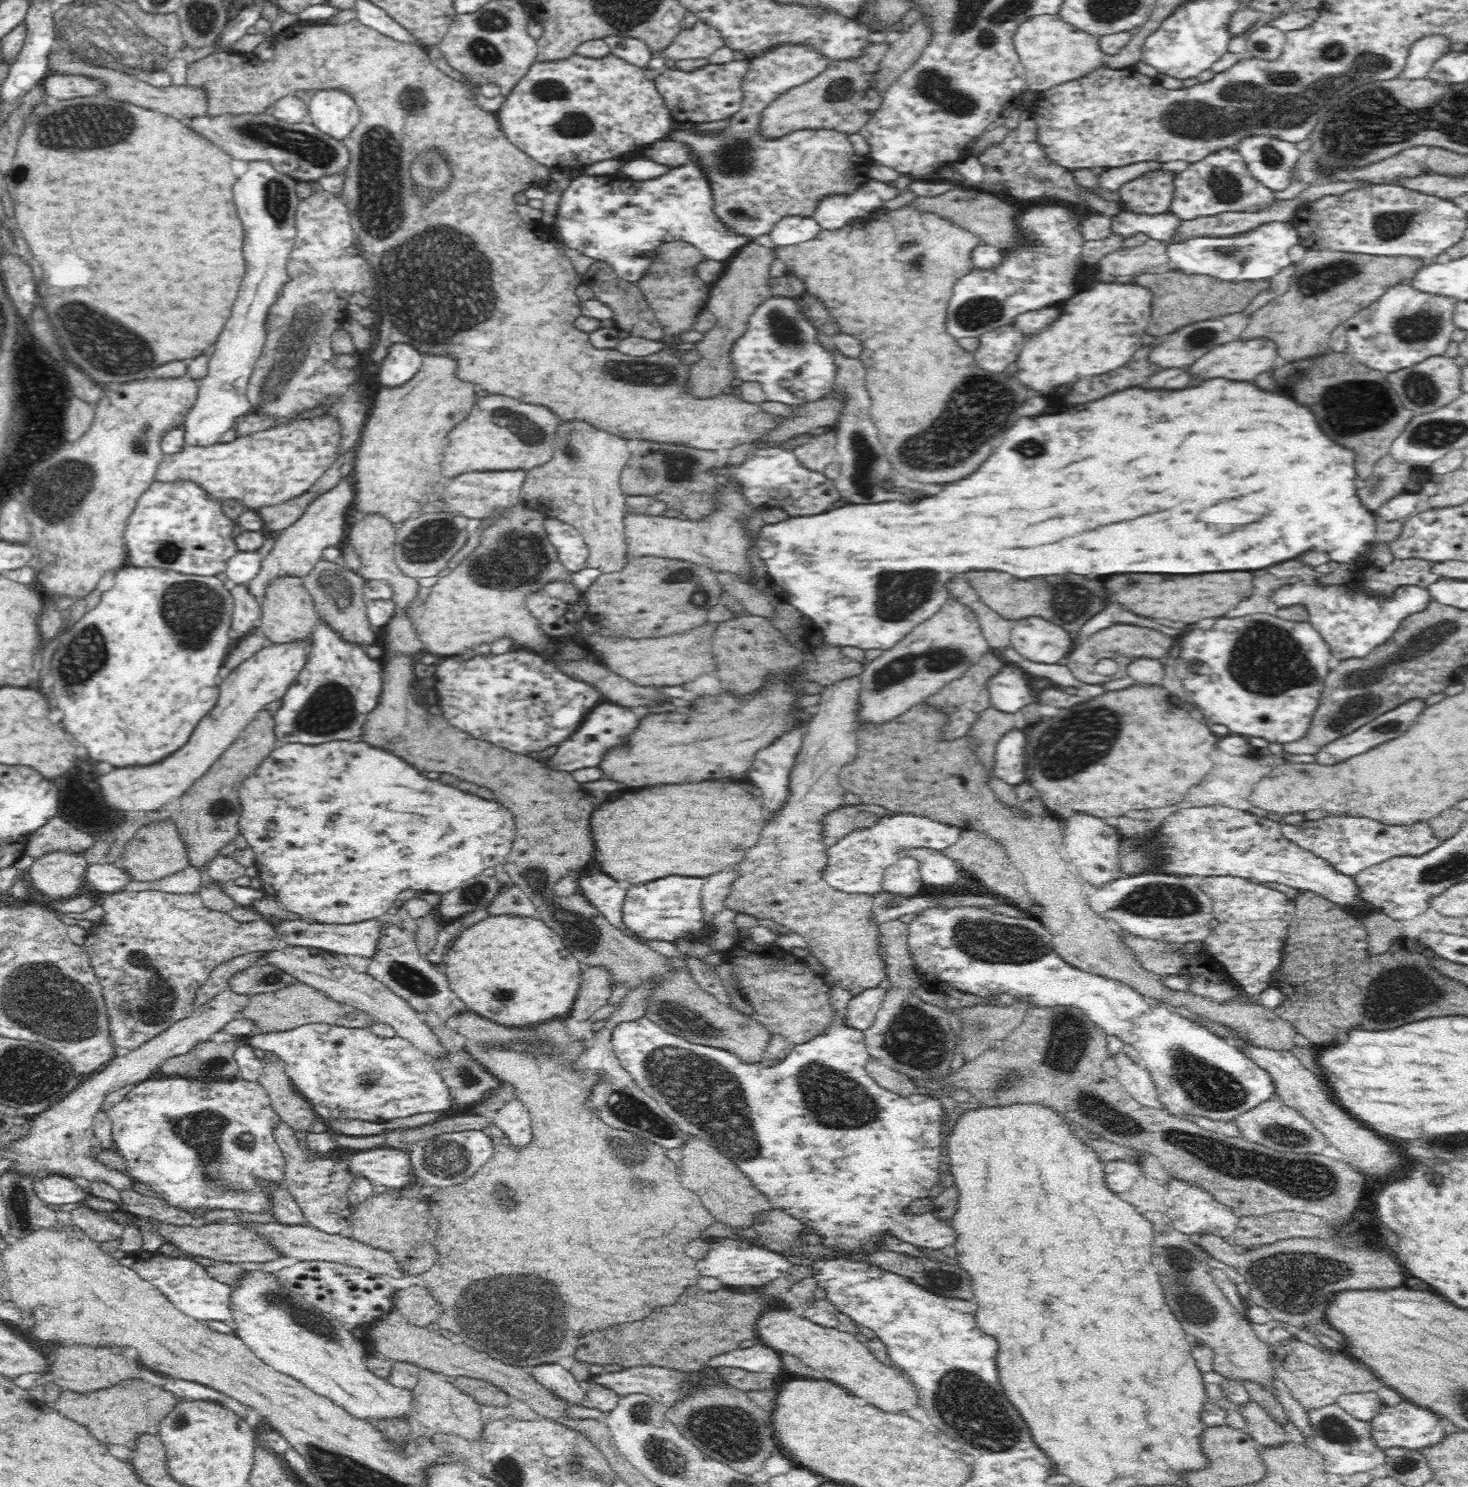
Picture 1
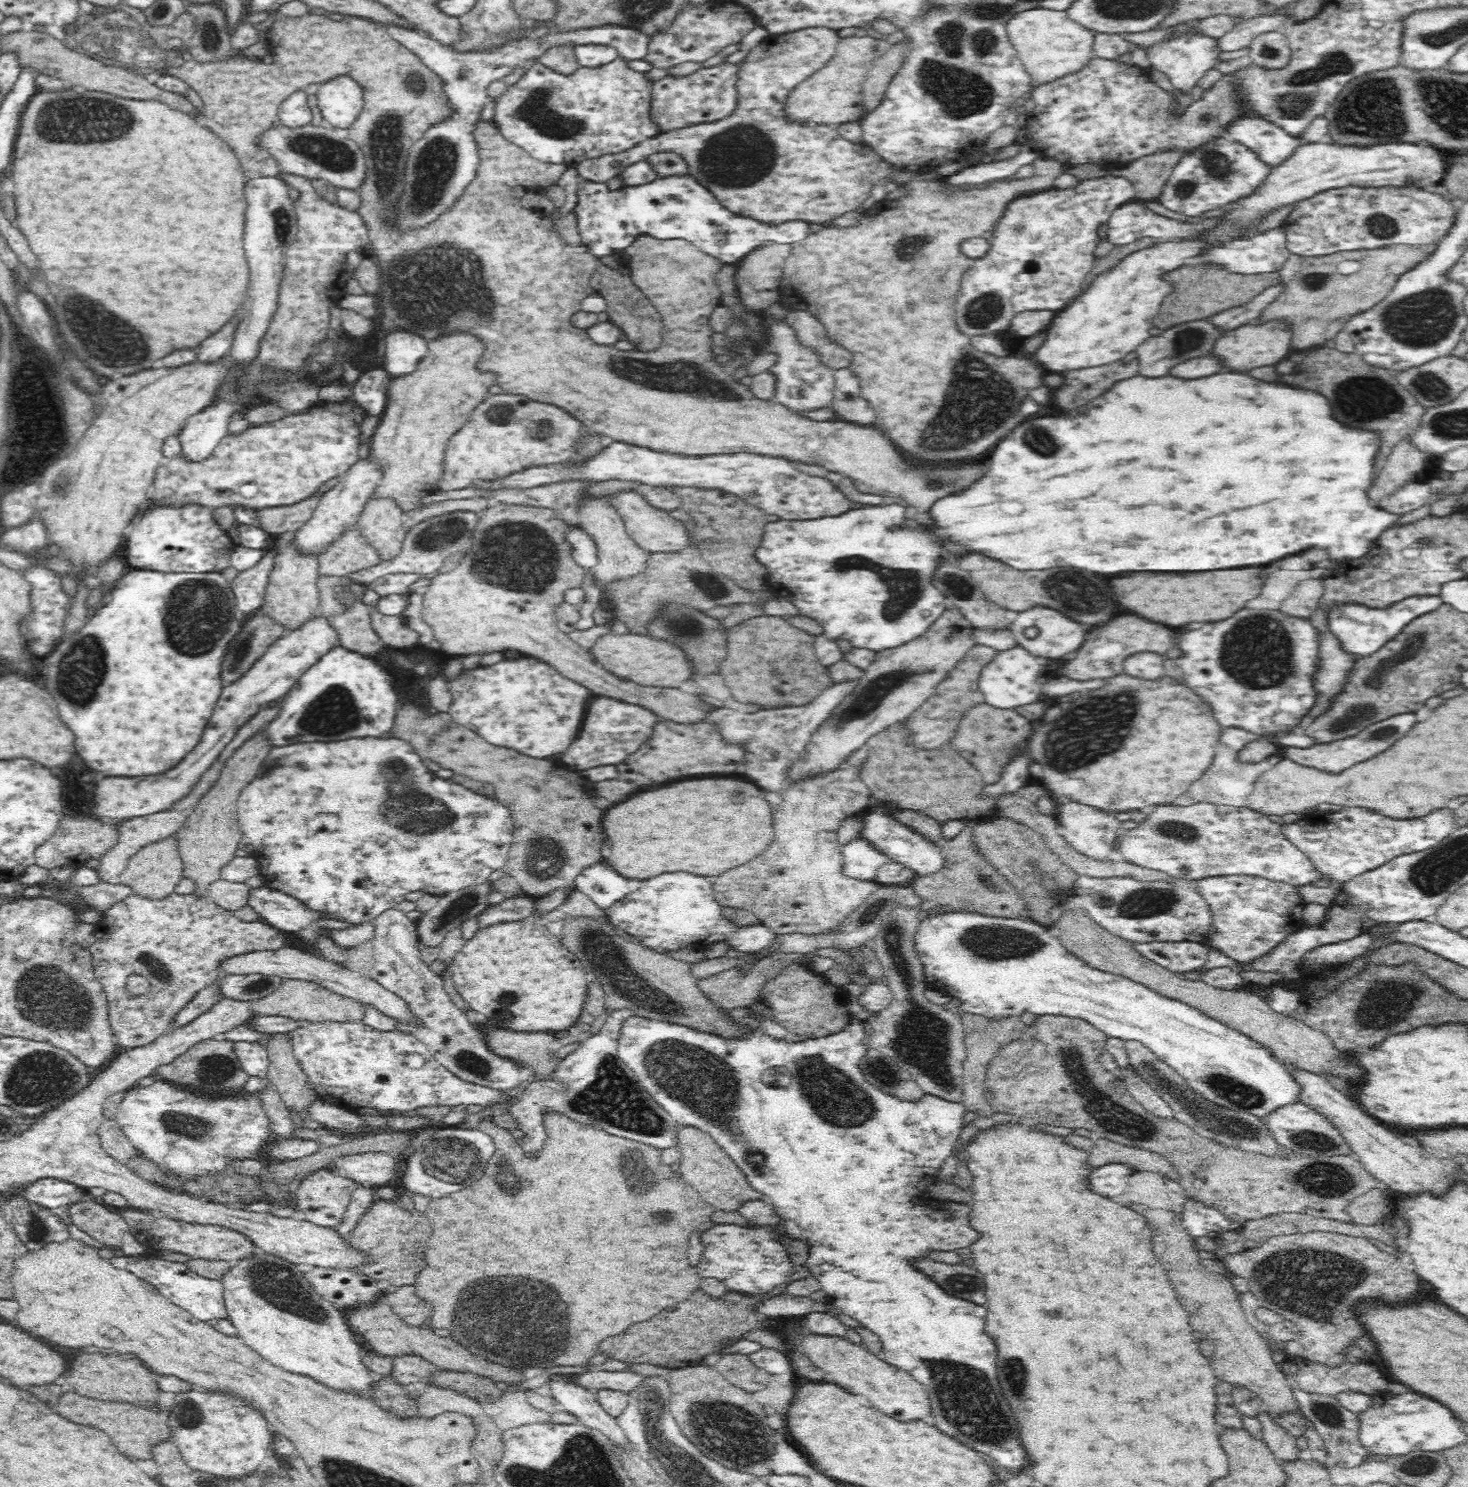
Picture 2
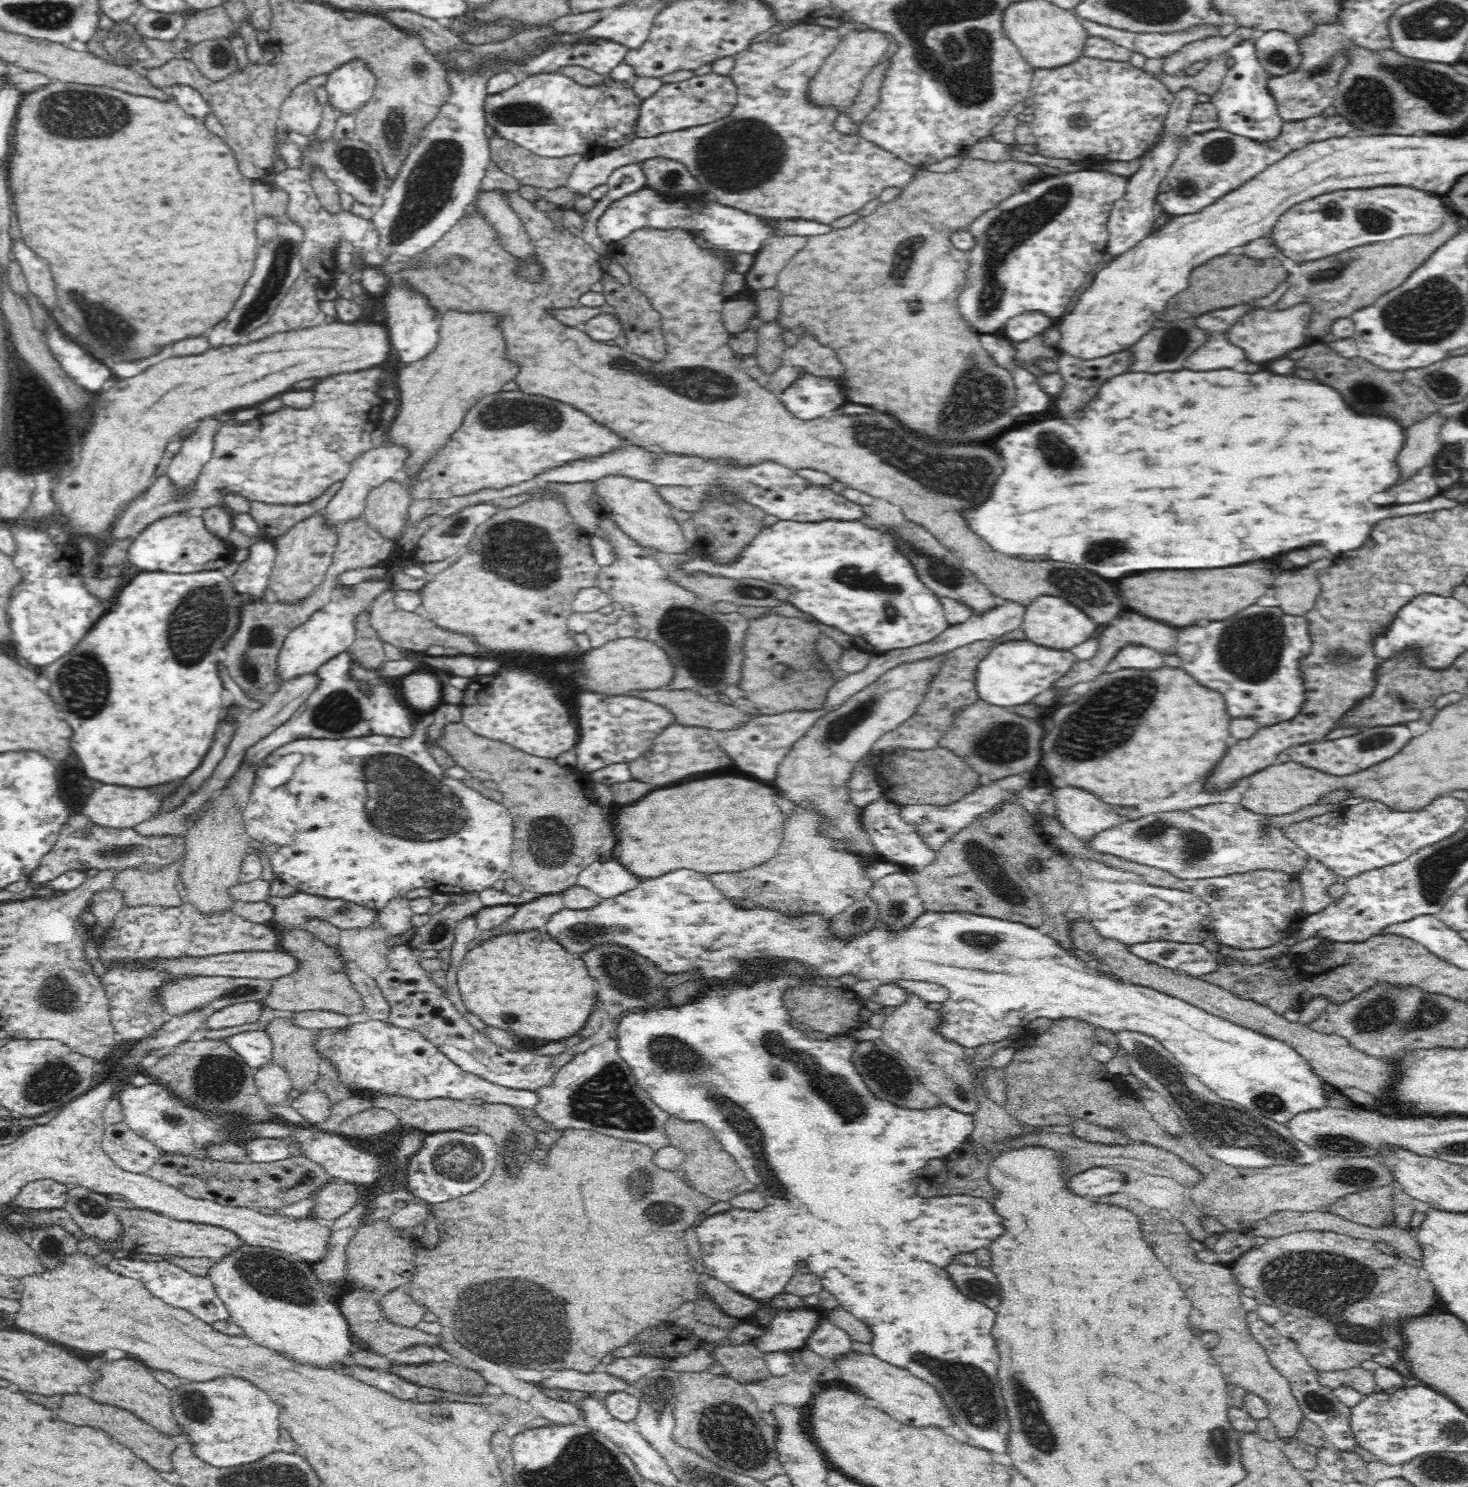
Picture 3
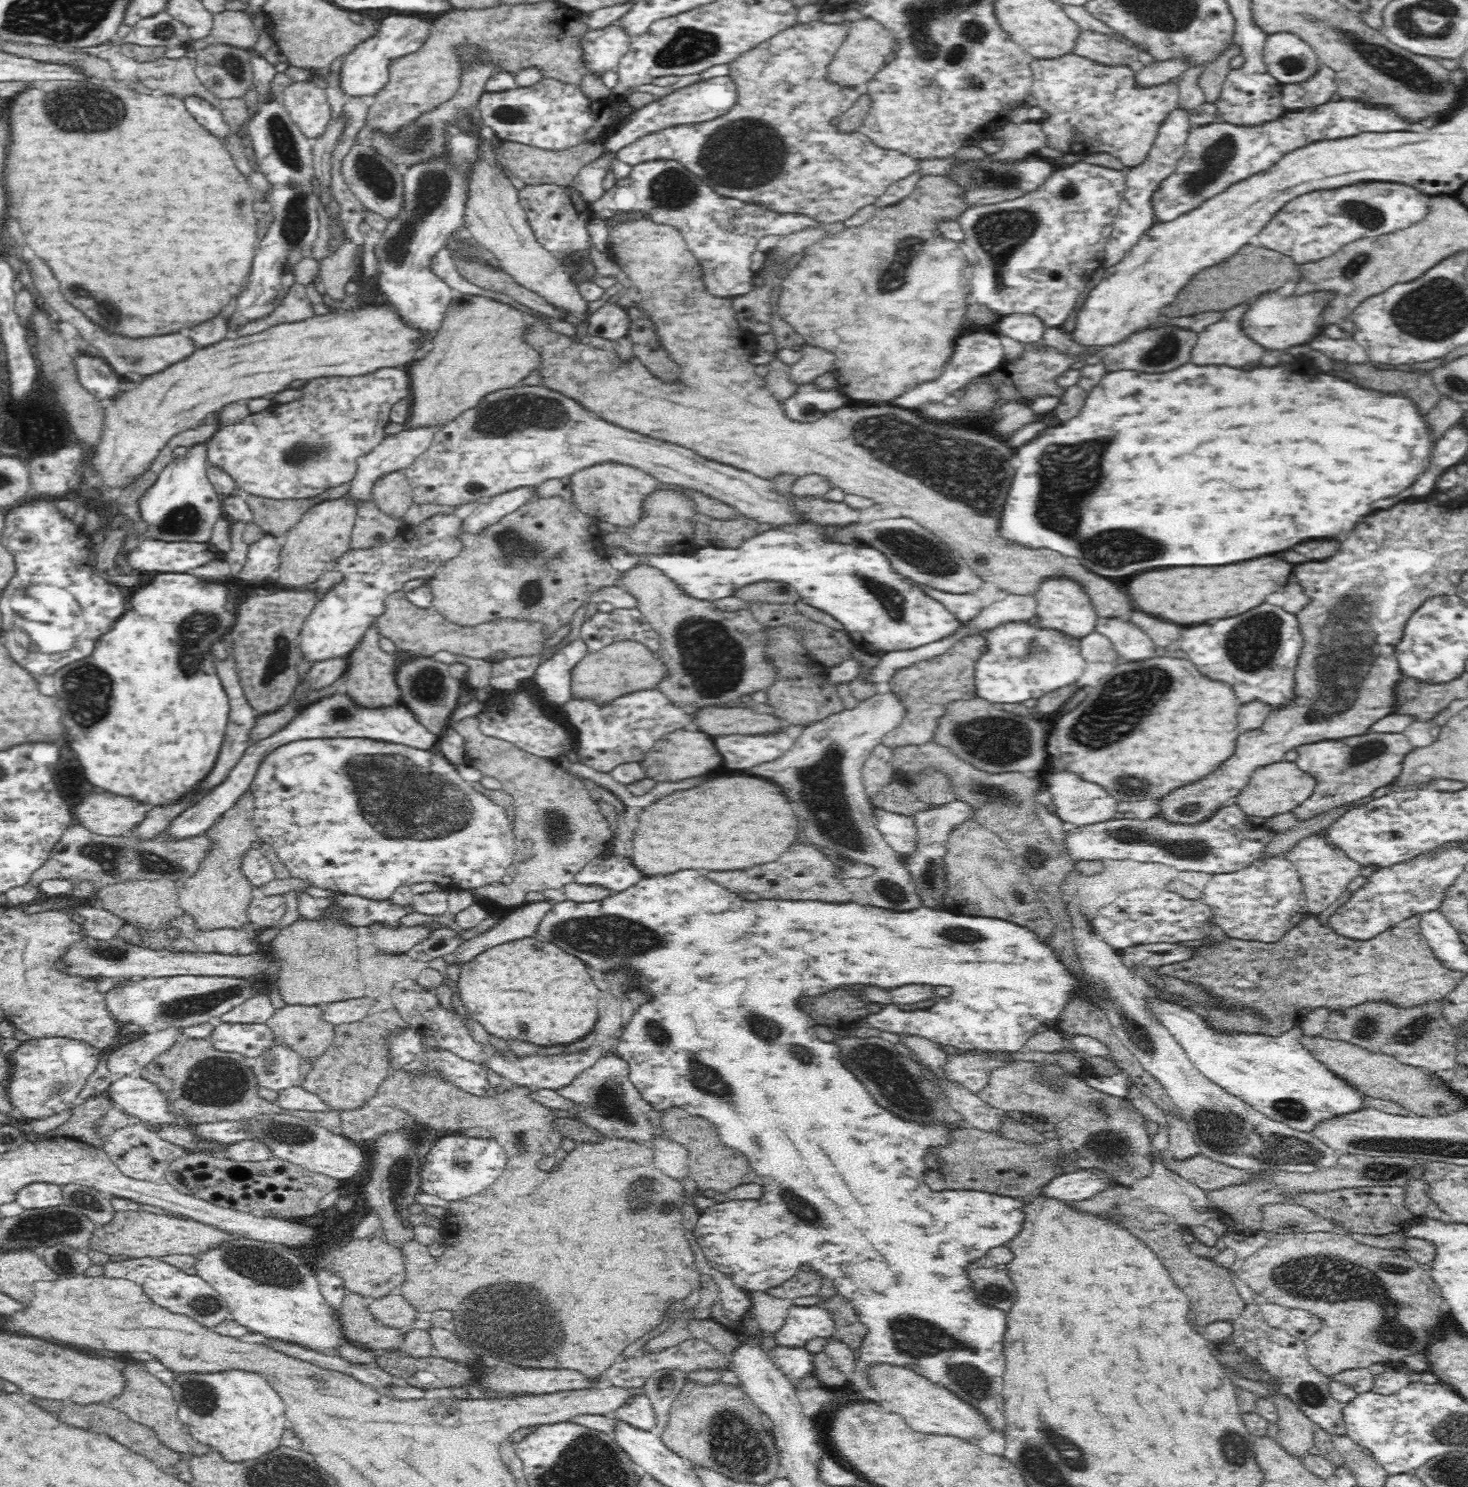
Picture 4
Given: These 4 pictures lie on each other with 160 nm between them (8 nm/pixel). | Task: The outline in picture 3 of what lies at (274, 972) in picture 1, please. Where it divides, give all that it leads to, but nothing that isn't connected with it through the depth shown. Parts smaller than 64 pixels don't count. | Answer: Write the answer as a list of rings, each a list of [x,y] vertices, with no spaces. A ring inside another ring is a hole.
[[[194,976],[181,977],[180,980],[162,986],[160,990],[161,1003],[168,1016],[177,1015],[196,1008],[214,1008],[220,1010],[230,1004],[258,1002],[268,996],[272,988],[272,980],[261,978],[232,978],[229,976]]]

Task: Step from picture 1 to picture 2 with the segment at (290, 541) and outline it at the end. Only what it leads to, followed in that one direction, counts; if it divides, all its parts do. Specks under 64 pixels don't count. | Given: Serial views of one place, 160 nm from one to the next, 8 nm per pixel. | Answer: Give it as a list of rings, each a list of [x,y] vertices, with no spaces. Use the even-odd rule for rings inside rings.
[[[360,459],[353,464],[342,474],[341,481],[319,498],[310,520],[294,531],[294,538],[291,540],[293,549],[304,556],[318,556],[324,553],[332,542],[336,542],[344,532],[350,531],[358,523],[360,513],[371,498],[380,477],[379,466],[374,468],[371,460]]]

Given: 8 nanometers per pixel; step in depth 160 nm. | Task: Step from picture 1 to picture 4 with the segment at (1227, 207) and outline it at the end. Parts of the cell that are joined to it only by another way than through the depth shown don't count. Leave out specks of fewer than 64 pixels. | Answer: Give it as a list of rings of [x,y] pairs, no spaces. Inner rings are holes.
[[[1353,100],[1330,101],[1322,106],[1318,106],[1318,110],[1306,110],[1306,112],[1288,112],[1278,118],[1278,122],[1270,122],[1270,124],[1262,124],[1262,126],[1252,126],[1252,128],[1242,128],[1234,126],[1227,122],[1218,122],[1203,127],[1191,127],[1188,138],[1186,139],[1186,150],[1183,157],[1177,162],[1176,170],[1168,178],[1165,178],[1152,196],[1152,204],[1154,214],[1159,221],[1170,222],[1181,217],[1183,214],[1196,210],[1202,202],[1224,192],[1230,185],[1240,181],[1245,181],[1250,176],[1264,172],[1278,162],[1286,152],[1292,152],[1308,142],[1316,142],[1316,140],[1334,140],[1334,138],[1348,138],[1348,136],[1356,136],[1362,132],[1426,132],[1426,124],[1418,124],[1418,126],[1402,126],[1402,122],[1394,122],[1394,118],[1390,118],[1390,114],[1386,114],[1386,110],[1366,110],[1366,105]]]

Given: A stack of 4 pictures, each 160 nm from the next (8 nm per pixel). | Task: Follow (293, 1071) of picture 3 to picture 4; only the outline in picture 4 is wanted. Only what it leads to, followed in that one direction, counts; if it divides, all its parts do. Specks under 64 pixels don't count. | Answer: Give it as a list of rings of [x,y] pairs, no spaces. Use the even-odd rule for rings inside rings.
[[[285,1006],[276,1009],[274,1014],[265,1022],[275,1034],[277,1046],[283,1046],[295,1052],[299,1059],[312,1063],[322,1056],[323,1052],[332,1044],[334,1029],[329,1022],[321,1019],[321,1006]]]

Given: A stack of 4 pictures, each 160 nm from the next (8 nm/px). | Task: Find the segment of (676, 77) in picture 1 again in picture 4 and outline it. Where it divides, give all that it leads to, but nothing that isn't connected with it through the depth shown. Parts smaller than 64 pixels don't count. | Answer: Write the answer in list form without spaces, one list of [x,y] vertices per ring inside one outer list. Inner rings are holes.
[[[729,75],[701,79],[689,86],[678,88],[670,94],[656,97],[653,102],[635,110],[607,139],[602,141],[601,149],[604,155],[608,155],[610,152],[618,152],[623,146],[628,146],[639,138],[666,130],[666,128],[674,128],[682,124],[700,124],[720,118],[730,112],[736,101],[737,86]]]

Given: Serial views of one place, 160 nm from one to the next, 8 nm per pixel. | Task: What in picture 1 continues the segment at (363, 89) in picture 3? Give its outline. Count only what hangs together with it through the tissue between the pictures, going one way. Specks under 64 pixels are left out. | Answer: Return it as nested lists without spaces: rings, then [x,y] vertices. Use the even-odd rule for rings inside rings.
[[[318,90],[308,99],[307,114],[319,132],[340,141],[348,137],[359,121],[355,102],[337,90]]]

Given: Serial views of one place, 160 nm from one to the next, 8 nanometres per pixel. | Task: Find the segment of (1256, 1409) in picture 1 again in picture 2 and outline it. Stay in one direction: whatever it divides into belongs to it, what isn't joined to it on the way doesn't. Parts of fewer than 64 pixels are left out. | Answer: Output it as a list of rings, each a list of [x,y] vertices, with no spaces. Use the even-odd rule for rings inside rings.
[[[1260,1411],[1255,1417],[1262,1425],[1259,1433],[1261,1439],[1278,1460],[1290,1460],[1298,1457],[1301,1450],[1296,1445],[1296,1438],[1283,1429],[1281,1423],[1275,1422],[1264,1411]]]

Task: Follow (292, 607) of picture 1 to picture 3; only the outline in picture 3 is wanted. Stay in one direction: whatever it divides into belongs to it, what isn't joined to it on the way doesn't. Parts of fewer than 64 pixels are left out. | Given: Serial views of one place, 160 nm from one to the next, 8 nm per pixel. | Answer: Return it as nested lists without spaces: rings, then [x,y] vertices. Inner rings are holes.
[[[321,515],[310,516],[274,538],[277,557],[269,576],[268,594],[279,604],[298,604],[310,598],[323,582],[337,541],[337,530],[327,528]]]

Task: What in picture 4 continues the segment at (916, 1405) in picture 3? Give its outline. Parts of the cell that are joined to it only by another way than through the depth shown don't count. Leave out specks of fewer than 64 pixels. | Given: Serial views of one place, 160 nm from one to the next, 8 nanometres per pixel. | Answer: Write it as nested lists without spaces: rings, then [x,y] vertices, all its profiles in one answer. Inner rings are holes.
[[[872,1363],[863,1372],[871,1390],[876,1391],[879,1402],[890,1412],[899,1414],[912,1430],[926,1432],[926,1434],[950,1434],[958,1438],[982,1438],[986,1436],[986,1426],[982,1426],[982,1418],[970,1410],[970,1406],[962,1404],[946,1388],[934,1386],[926,1382],[926,1378],[915,1373],[914,1370],[886,1363]]]

